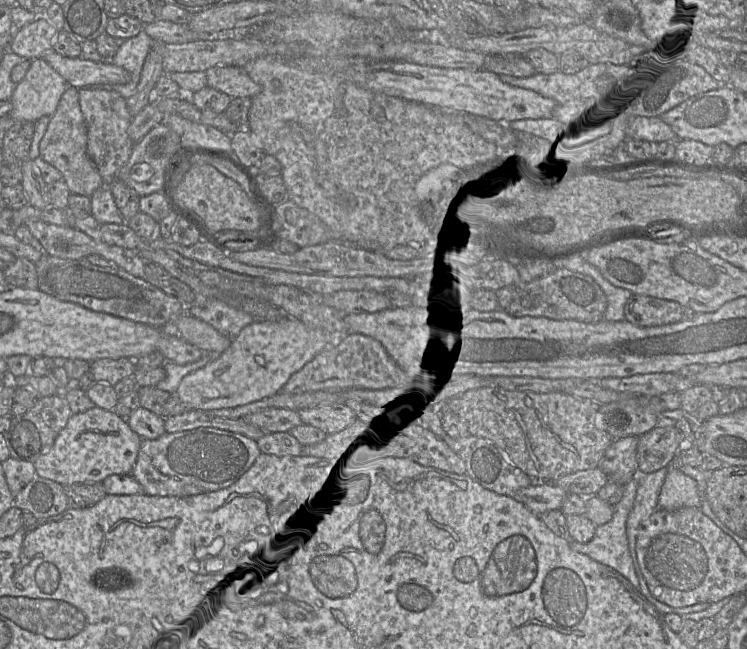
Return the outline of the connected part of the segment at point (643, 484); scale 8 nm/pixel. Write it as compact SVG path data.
M664 467L649 474L639 474L639 484L633 508L626 522L628 548L632 560L637 561L636 538L640 523L658 509L658 496L668 472Z

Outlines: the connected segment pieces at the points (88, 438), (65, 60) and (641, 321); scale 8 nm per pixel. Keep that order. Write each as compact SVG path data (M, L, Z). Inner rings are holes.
M95 406L71 416L51 448L34 462L36 475L68 486L84 482L102 483L112 474L131 474L141 442L142 438L130 428L126 419L114 410Z
M53 50L44 53L43 57L54 70L65 80L68 86L82 89L94 85L126 84L129 73L110 61L93 62L78 58L62 56Z
M633 294L624 307L625 320L640 326L654 327L682 321L683 306L642 294Z

